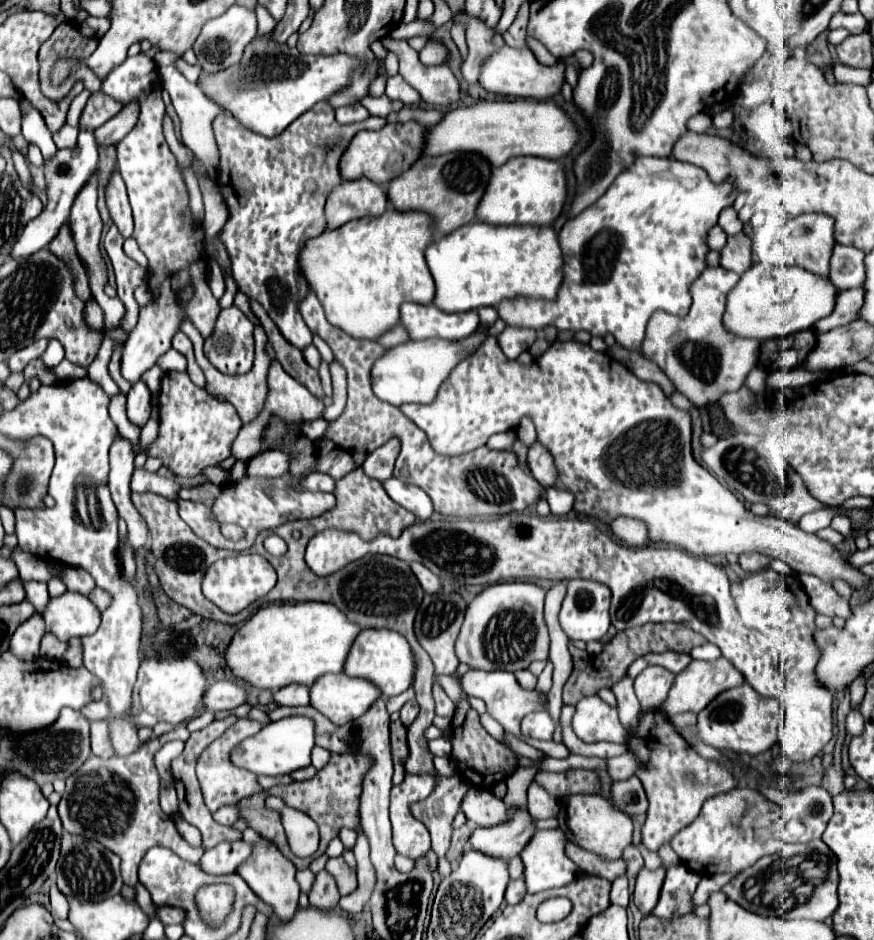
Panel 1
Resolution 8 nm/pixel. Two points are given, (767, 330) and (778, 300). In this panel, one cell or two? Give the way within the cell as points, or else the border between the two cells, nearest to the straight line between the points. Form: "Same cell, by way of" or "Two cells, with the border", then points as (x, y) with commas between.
Same cell, by way of (767, 300)

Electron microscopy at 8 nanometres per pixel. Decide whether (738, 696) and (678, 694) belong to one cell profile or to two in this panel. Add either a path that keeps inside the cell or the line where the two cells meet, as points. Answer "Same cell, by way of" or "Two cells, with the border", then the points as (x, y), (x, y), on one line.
Two cells, with the border (698, 715), (719, 693), (733, 687), (739, 687), (739, 685), (743, 685), (745, 682)

